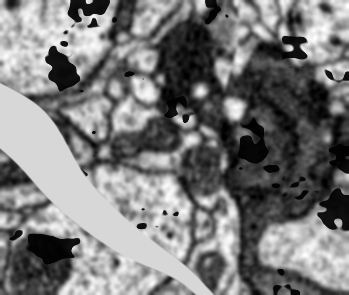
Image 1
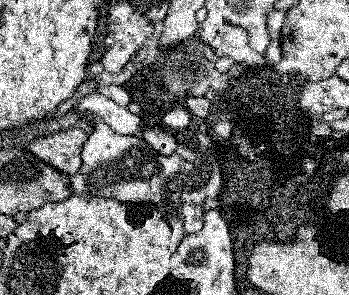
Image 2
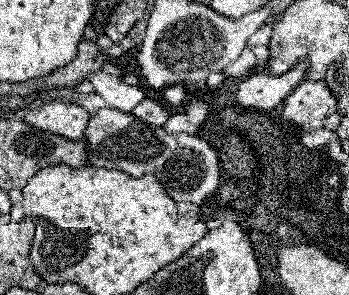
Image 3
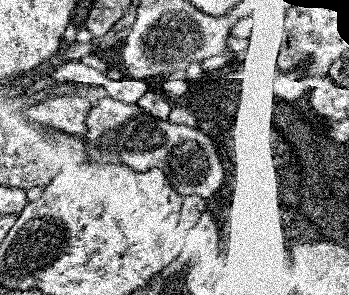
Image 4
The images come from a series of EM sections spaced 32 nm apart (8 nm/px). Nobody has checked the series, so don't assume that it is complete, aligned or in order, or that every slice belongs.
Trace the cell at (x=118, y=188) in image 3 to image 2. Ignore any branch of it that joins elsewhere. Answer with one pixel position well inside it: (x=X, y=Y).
(x=85, y=263)

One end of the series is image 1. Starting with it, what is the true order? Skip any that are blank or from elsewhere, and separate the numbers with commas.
1, 2, 4, 3

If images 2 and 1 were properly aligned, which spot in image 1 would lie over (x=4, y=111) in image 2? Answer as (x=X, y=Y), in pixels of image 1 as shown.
(x=31, y=78)

